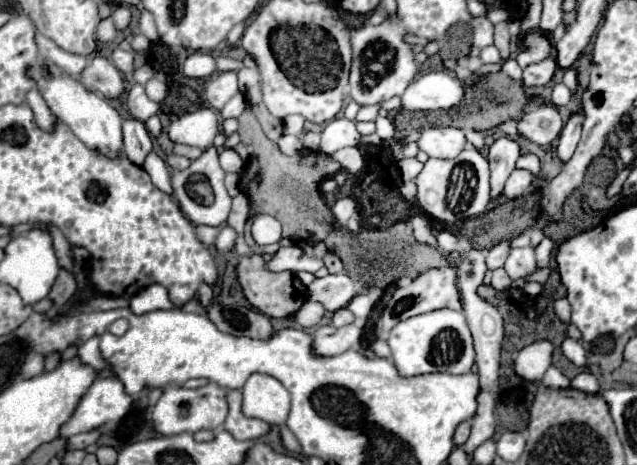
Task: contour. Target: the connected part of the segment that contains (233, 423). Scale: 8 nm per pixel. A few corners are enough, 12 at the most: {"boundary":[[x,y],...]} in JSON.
{"boundary":[[229,391],[223,429],[233,437],[257,439],[269,431],[261,419],[241,411],[241,391]]}

